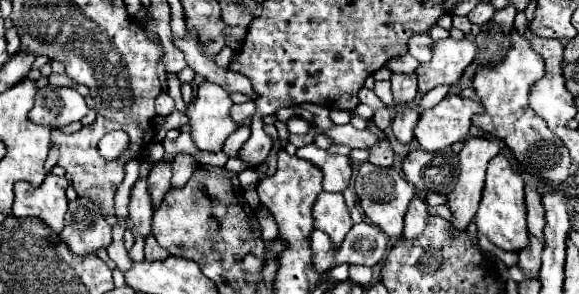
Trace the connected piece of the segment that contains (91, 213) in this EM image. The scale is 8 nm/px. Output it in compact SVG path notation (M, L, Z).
M77 199L69 203L65 215L65 229L61 231L61 241L69 245L75 255L95 253L111 243L111 227L99 213L99 207L87 199Z

